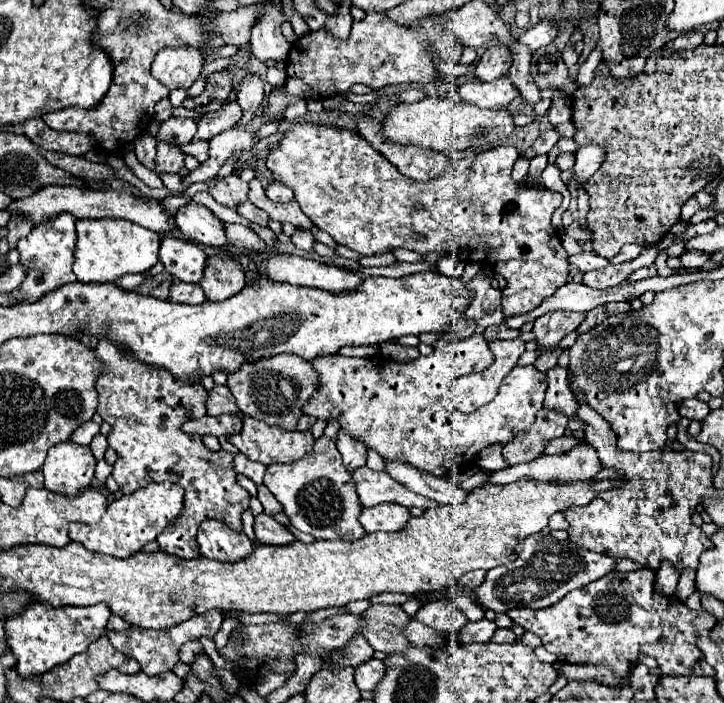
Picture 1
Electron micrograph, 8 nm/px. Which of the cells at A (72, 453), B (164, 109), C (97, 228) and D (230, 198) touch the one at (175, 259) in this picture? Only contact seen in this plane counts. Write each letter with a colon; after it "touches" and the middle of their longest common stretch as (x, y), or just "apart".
A: apart
B: apart
C: touches (159, 247)
D: apart

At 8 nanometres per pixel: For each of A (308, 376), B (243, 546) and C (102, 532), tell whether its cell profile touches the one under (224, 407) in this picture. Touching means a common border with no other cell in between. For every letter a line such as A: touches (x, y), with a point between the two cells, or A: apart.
A: touches (233, 398)
B: apart
C: apart

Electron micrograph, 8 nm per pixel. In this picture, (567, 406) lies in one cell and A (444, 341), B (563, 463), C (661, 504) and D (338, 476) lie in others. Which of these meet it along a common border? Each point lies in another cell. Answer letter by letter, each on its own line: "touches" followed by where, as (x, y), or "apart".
A: touches (546, 389)
B: apart
C: touches (575, 401)
D: apart

